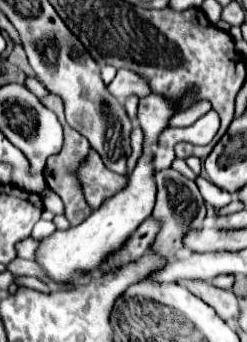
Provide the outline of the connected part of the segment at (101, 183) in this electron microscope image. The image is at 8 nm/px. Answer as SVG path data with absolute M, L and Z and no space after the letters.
M90 151L88 159L86 159L86 165L82 165L78 177L82 181L86 201L92 209L98 209L106 199L110 199L112 195L122 191L128 183L126 177L120 177L120 175L112 173L102 163L102 159L96 151Z

